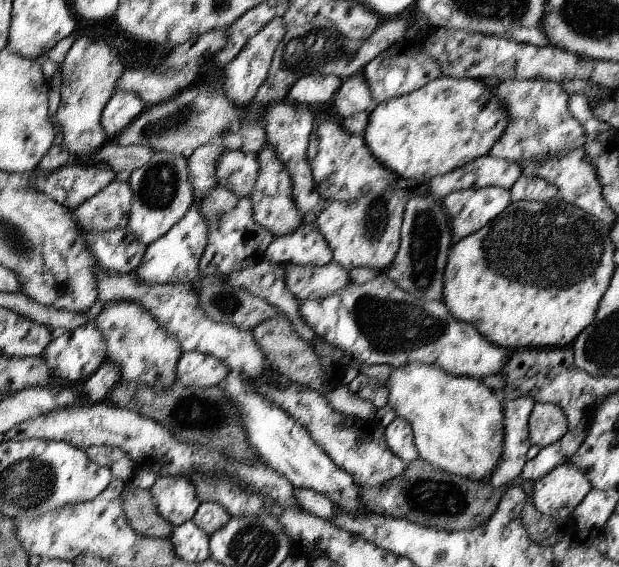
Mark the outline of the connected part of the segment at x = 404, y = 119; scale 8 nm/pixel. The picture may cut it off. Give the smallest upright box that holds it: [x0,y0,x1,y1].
[363,75,508,182]

